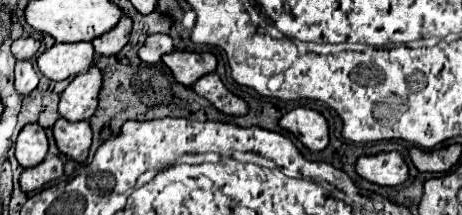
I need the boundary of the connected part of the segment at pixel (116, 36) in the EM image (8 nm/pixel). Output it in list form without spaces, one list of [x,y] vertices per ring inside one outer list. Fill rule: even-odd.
[[[123,16],[123,20],[119,20],[119,24],[115,24],[115,28],[111,28],[111,32],[97,36],[91,44],[97,54],[113,56],[115,52],[119,52],[127,44],[129,34],[131,34],[131,18]]]

